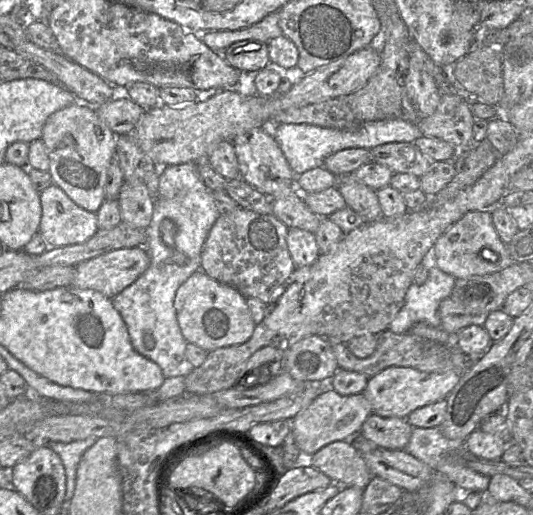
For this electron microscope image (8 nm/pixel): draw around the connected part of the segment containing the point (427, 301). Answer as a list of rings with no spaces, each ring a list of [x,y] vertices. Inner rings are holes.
[[[433,247],[422,263],[428,269],[428,279],[422,285],[412,283],[408,288],[403,307],[388,327],[391,332],[405,334],[419,322],[436,328],[441,327],[439,305],[444,299],[450,297],[456,278],[435,265]]]

